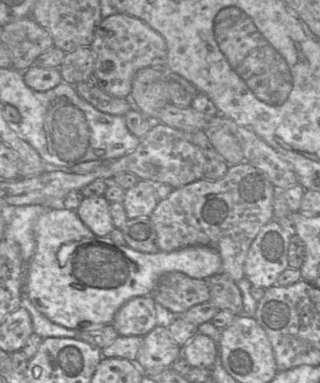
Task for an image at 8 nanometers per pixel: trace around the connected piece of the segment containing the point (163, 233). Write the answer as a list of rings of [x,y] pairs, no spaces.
[[[245,160],[229,166],[227,173],[219,180],[205,178],[174,189],[168,197],[158,202],[149,216],[153,223],[158,246],[161,251],[175,251],[189,246],[206,246],[218,251],[221,256],[221,272],[232,280],[239,281],[245,277],[244,263],[249,248],[260,229],[274,219],[273,199],[275,187],[268,177]]]

